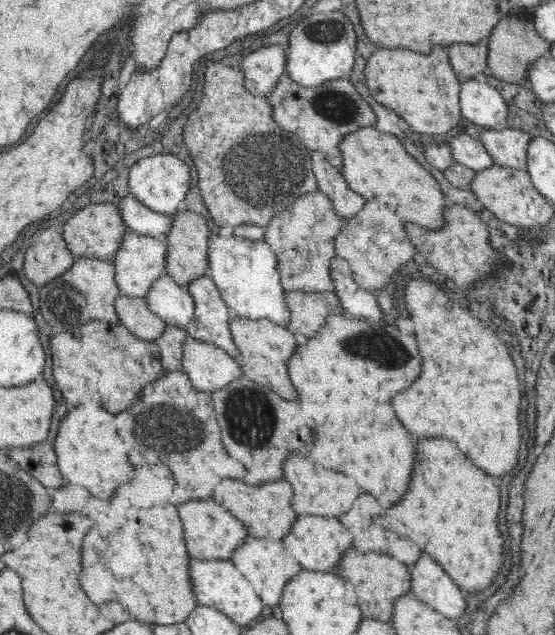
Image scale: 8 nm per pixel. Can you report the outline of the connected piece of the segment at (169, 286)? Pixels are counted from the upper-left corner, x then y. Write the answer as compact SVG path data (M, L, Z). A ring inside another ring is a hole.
M167 274L154 281L145 298L151 312L168 325L185 329L194 319L195 304L188 288L179 286Z

